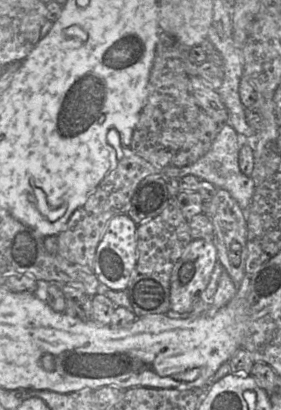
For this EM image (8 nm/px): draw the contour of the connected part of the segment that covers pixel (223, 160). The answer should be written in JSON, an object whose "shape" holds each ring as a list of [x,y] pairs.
{"shape":[[[225,123],[216,136],[211,149],[198,161],[183,167],[166,166],[161,169],[161,174],[157,175],[162,175],[166,179],[180,179],[186,175],[194,175],[200,180],[213,184],[217,189],[228,191],[240,208],[245,211],[252,201],[255,181],[251,176],[244,175],[239,168],[238,157],[241,146],[242,138],[229,123]]]}

